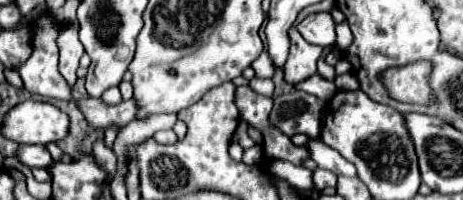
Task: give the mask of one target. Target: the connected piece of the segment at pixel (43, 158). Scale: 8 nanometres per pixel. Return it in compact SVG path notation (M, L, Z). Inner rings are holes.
M20 145L16 155L30 167L48 167L52 163L52 157L44 145Z

